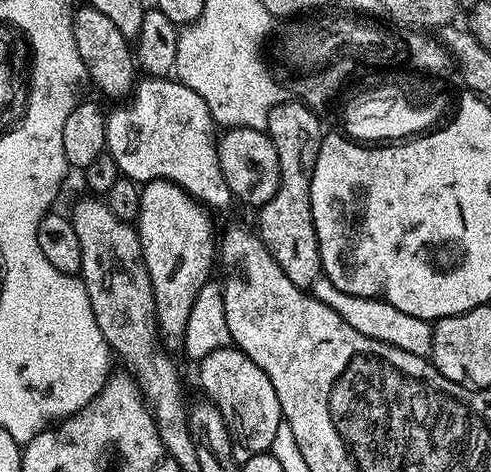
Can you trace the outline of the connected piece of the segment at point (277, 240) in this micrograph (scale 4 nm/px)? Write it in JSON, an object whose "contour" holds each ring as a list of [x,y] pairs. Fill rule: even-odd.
{"contour":[[[287,101],[273,108],[266,130],[274,149],[278,149],[280,184],[278,185],[278,193],[274,193],[274,197],[270,197],[270,201],[264,207],[259,208],[260,228],[258,228],[258,234],[260,240],[264,242],[265,249],[274,257],[274,261],[278,261],[282,273],[286,273],[286,277],[290,277],[290,281],[294,281],[294,285],[301,289],[312,289],[316,278],[319,280],[322,275],[318,233],[314,229],[314,213],[310,205],[310,185],[312,184],[314,165],[318,161],[318,149],[326,134],[325,128],[320,128],[320,119],[321,116],[312,111],[307,104],[301,101]]]}

